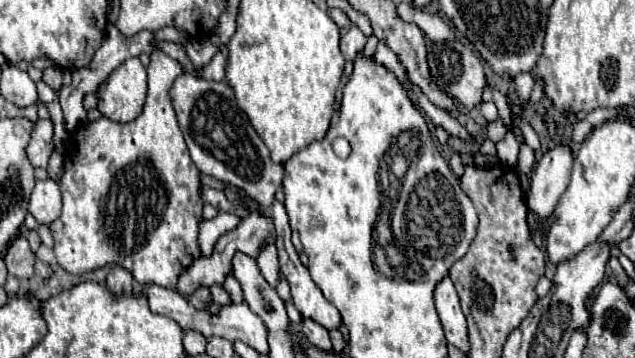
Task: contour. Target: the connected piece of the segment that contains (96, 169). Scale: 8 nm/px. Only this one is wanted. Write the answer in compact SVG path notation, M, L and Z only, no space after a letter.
M154 50L150 56L148 92L140 116L132 122L114 122L102 116L78 128L70 146L64 152L64 174L58 180L62 192L62 214L50 232L54 238L54 254L58 264L70 274L86 274L106 264L120 264L134 274L134 280L142 286L158 284L174 288L178 276L186 266L200 256L198 250L198 224L202 220L200 198L200 170L190 158L188 146L176 122L168 90L184 68L166 56L162 50Z

